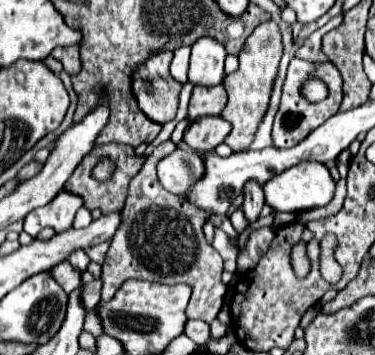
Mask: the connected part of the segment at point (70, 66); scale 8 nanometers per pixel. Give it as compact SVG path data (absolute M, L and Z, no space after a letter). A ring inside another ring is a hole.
M78 45L66 47L66 49L54 49L52 57L58 59L64 65L64 71L68 75L76 75L80 71L80 57L78 57Z

